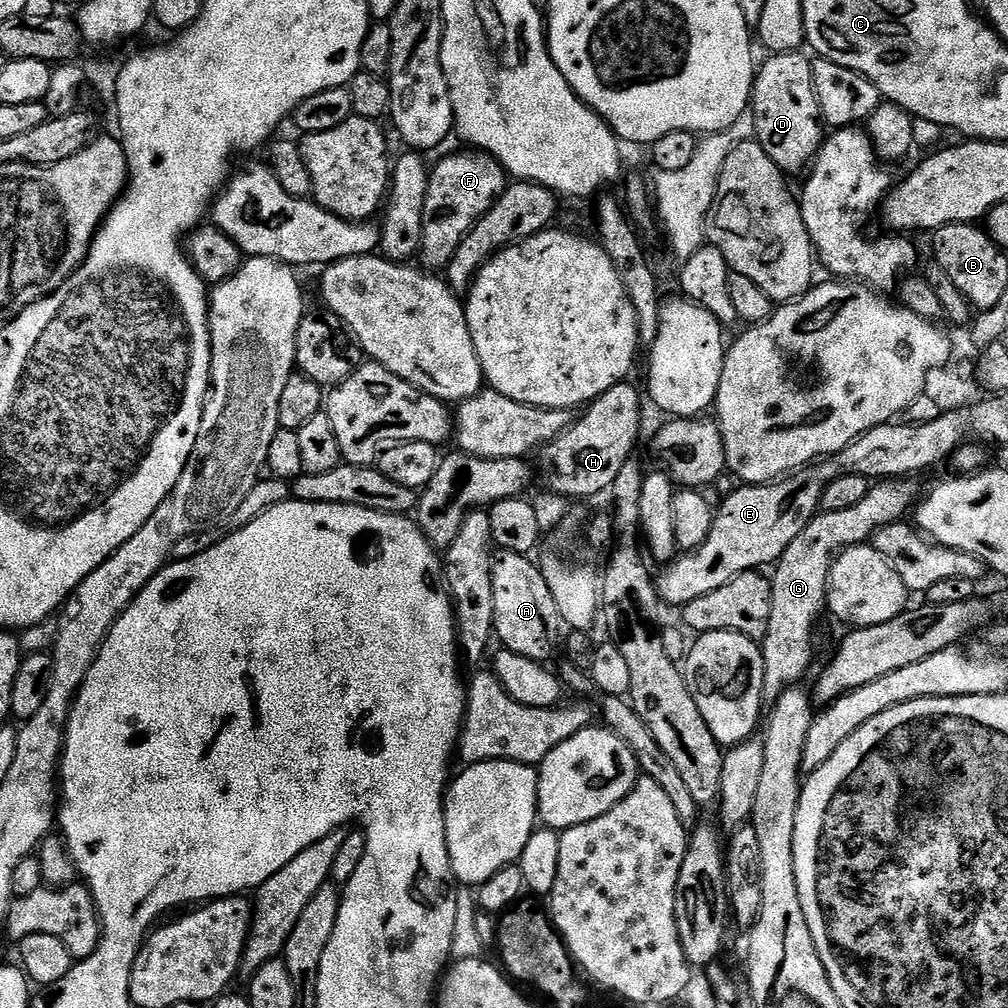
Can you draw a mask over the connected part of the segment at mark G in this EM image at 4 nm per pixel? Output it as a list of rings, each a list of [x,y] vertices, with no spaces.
[[[893,478],[873,483],[858,506],[850,506],[850,510],[821,511],[786,546],[786,554],[774,565],[776,573],[770,576],[770,626],[762,641],[765,701],[774,702],[788,687],[800,682],[812,664],[812,635],[816,632],[816,619],[826,612],[828,579],[836,557],[856,544],[869,543],[882,526],[903,521],[913,507],[916,482],[912,478]]]

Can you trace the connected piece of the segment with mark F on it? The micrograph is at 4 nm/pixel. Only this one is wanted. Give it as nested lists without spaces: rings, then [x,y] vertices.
[[[479,150],[464,151],[468,152],[442,157],[436,165],[431,165],[428,173],[426,206],[422,210],[422,242],[418,253],[419,263],[428,270],[447,269],[462,238],[470,234],[482,214],[494,206],[496,199],[510,183],[504,168],[493,156]]]

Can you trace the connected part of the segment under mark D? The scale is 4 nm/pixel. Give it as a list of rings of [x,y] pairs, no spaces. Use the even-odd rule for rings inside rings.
[[[803,51],[798,52],[778,52],[769,55],[768,61],[764,65],[759,65],[752,81],[752,98],[750,101],[750,114],[756,123],[756,138],[762,150],[770,154],[770,158],[775,162],[780,171],[785,174],[791,172],[803,173],[816,158],[816,153],[820,151],[822,135],[822,121],[820,119],[820,107],[814,94],[812,85],[812,60],[804,57]]]

